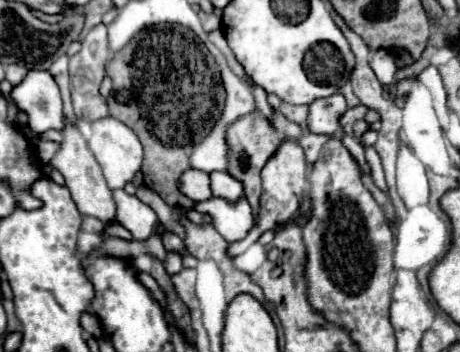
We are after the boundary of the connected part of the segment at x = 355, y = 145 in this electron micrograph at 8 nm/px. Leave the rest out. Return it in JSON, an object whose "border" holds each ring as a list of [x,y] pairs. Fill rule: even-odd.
{"border":[[[348,135],[348,137],[344,137],[344,145],[348,147],[348,151],[350,151],[350,153],[354,155],[354,159],[358,161],[362,173],[364,173],[364,175],[372,175],[372,173],[368,173],[368,161],[366,161],[366,157],[364,157],[364,147],[362,147],[362,143],[360,143],[356,137]]]}

